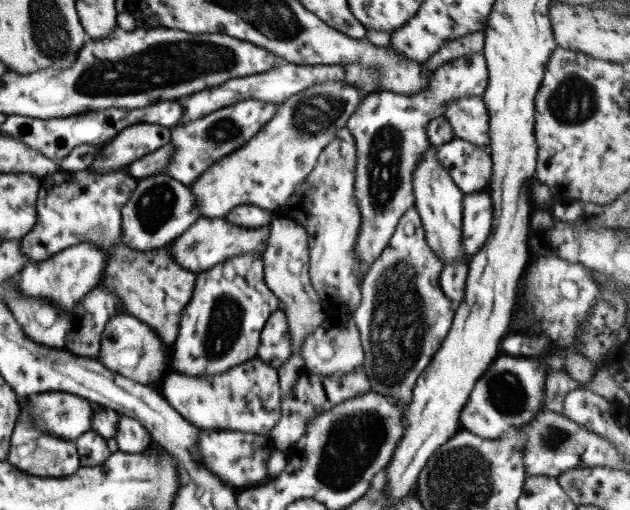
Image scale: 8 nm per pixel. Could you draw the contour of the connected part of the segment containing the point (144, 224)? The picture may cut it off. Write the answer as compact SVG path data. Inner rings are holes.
M166 174L142 177L137 182L121 212L121 243L126 248L140 252L164 248L202 217L189 185Z

